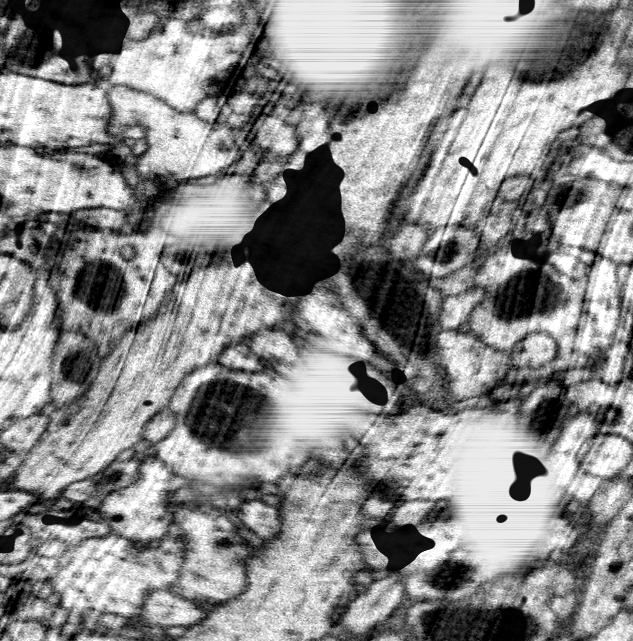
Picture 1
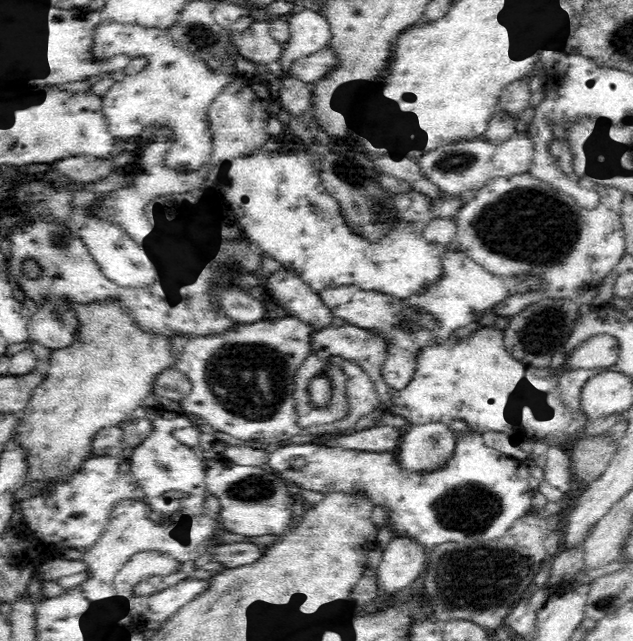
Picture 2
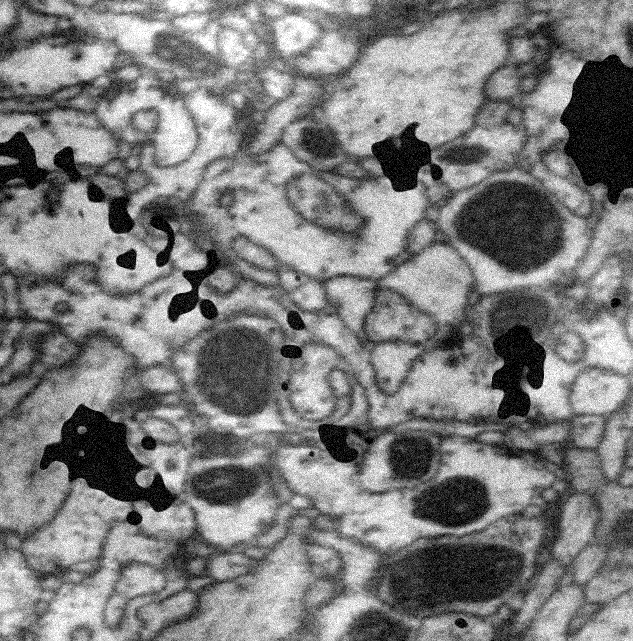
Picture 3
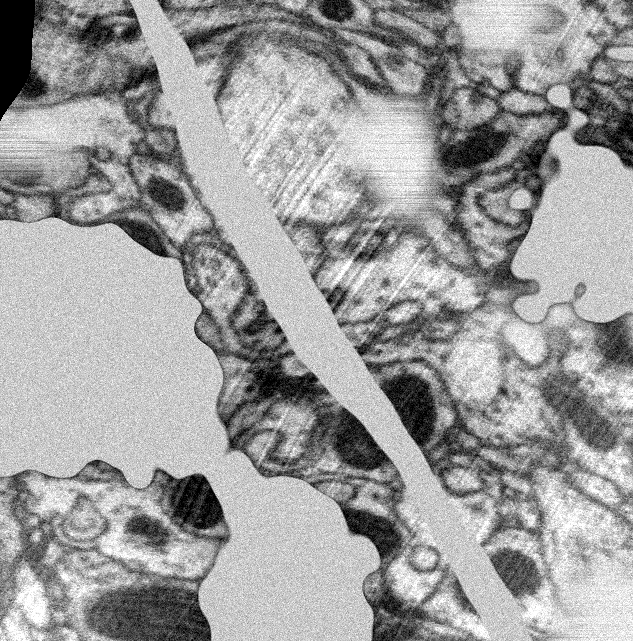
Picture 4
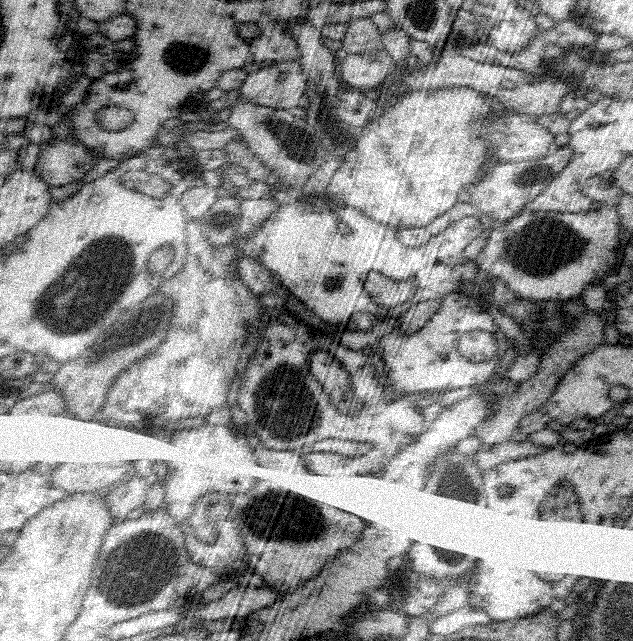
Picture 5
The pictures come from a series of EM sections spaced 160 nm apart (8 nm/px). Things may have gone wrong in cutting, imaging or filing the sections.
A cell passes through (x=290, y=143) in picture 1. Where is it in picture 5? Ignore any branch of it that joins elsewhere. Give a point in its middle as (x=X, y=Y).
(x=281, y=85)

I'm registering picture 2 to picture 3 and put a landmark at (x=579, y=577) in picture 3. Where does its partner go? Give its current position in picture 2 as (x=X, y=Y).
(x=570, y=597)

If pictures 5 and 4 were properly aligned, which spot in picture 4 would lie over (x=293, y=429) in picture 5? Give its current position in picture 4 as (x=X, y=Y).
(x=355, y=455)

